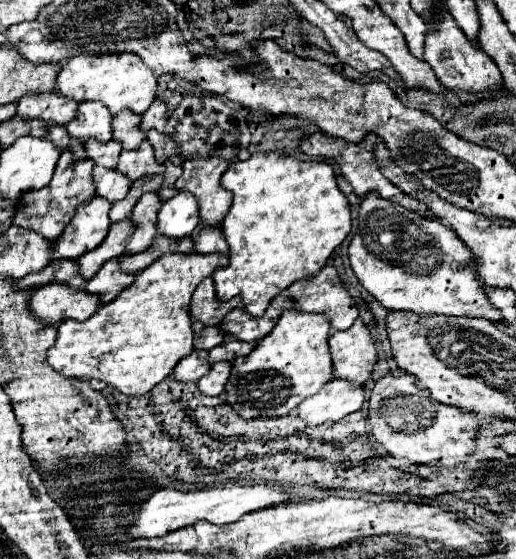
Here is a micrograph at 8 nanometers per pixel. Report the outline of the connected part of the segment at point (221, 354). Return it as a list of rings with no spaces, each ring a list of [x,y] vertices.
[[[225,342],[223,344],[219,344],[217,348],[213,348],[211,352],[209,352],[209,358],[211,358],[211,364],[215,364],[215,362],[219,362],[219,360],[235,360],[235,352],[229,352],[227,350],[227,346],[225,346]]]

